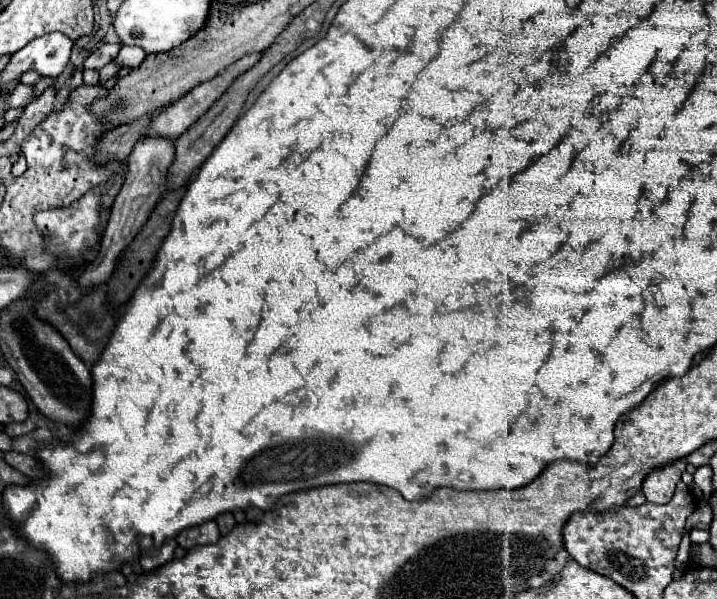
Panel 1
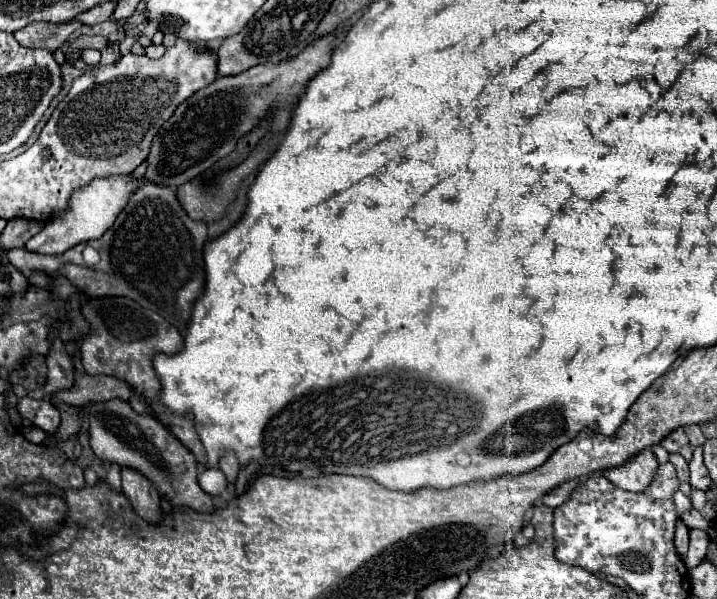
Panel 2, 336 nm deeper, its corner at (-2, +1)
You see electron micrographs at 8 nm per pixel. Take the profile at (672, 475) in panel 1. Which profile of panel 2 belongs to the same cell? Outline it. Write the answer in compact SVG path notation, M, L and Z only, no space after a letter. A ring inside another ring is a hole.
M646 450L634 456L630 464L624 464L622 468L614 468L614 472L604 472L604 476L618 488L626 488L628 492L644 492L652 484L658 466L660 464L654 452Z

